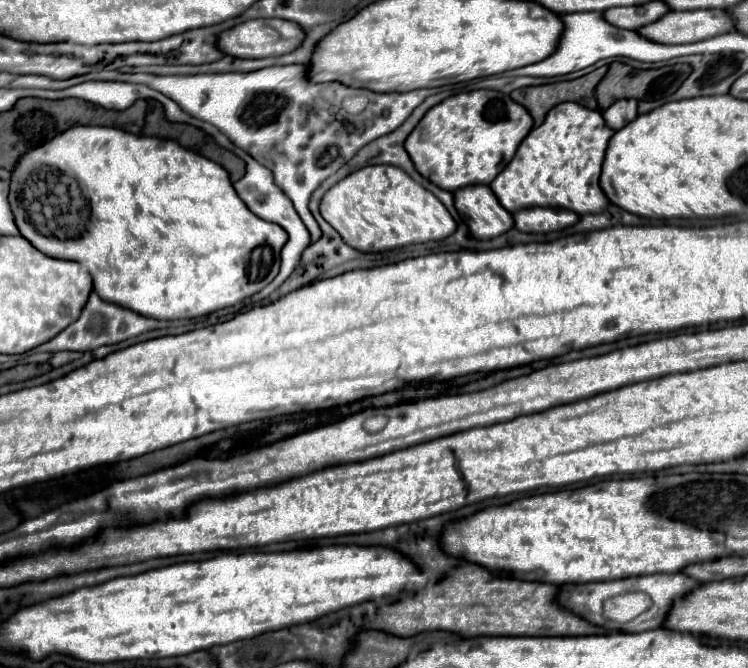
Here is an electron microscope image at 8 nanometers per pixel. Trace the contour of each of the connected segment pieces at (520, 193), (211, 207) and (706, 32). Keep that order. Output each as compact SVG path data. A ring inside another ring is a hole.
M560 103L546 115L546 121L540 127L528 133L514 159L490 187L508 213L528 207L568 209L576 215L602 213L608 207L608 199L600 189L598 179L606 145L612 135L614 131L608 129L600 111L590 111L578 103Z
M76 125L66 129L64 133L52 137L44 145L30 149L24 153L12 171L10 179L10 193L8 201L12 207L14 223L22 237L26 237L38 251L42 251L48 257L54 259L66 259L76 261L84 265L84 269L92 275L92 287L102 297L102 301L110 301L118 307L130 309L134 313L140 313L142 317L152 319L190 319L208 315L212 311L230 307L246 297L252 297L254 293L262 291L276 275L280 267L280 249L286 243L286 231L278 227L276 223L266 223L264 219L256 217L248 211L244 201L236 195L232 181L228 173L214 161L184 149L176 141L160 139L160 137L142 137L132 135L116 127L98 127L98 125Z
M698 9L698 11L668 11L660 21L638 29L640 37L650 37L656 43L692 43L732 29L732 19L722 9Z

